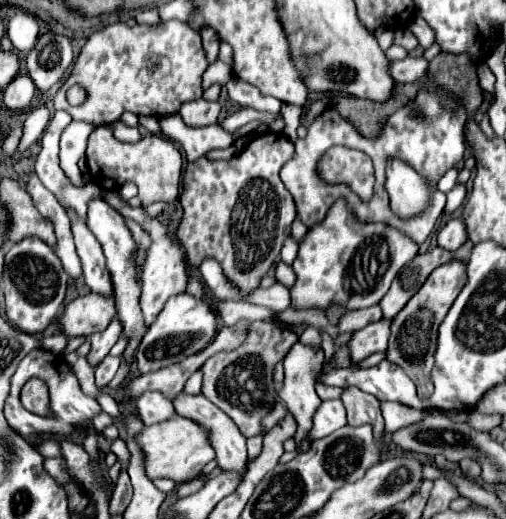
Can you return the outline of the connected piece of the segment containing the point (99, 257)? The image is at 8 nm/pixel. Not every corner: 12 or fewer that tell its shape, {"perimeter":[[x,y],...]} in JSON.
{"perimeter":[[74,212],[74,242],[84,280],[96,294],[114,296],[104,252]]}

